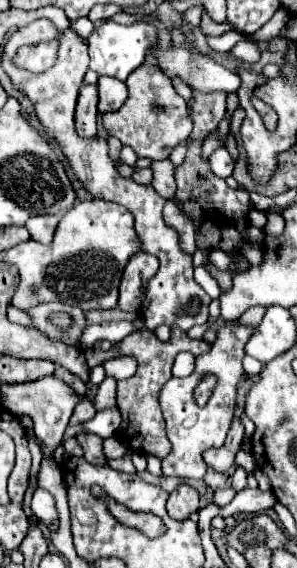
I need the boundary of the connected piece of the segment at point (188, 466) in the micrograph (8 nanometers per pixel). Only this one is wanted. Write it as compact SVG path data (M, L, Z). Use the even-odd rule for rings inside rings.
M230 323L228 327L218 331L216 341L212 343L212 351L196 357L196 369L190 377L178 379L172 377L160 393L160 407L166 419L166 431L168 439L172 443L172 451L168 457L162 459L162 473L166 477L178 477L178 479L202 479L208 471L208 465L204 463L202 453L210 447L222 447L232 415L234 415L234 397L236 397L236 385L244 377L242 369L242 357L244 357L244 345L252 335L252 327L242 327L236 323ZM214 375L216 387L204 407L198 407L194 399L196 385L206 377Z

